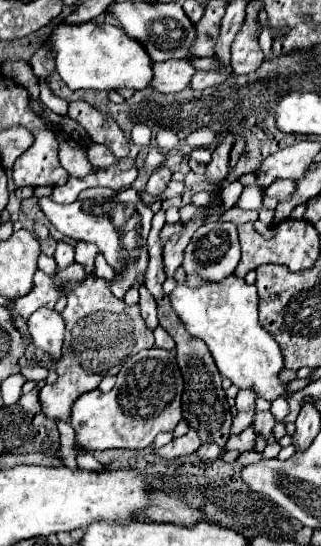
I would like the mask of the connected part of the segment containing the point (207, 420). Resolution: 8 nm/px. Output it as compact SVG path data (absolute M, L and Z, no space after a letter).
M160 210L155 213L152 219L151 233L147 239L149 245L149 273L145 279L145 287L151 291L151 295L155 297L157 305L159 305L159 325L175 339L175 353L177 353L177 363L179 369L183 373L185 379L185 391L183 391L183 417L187 419L189 427L197 429L201 433L201 441L203 443L217 443L219 447L225 447L227 439L229 439L229 429L231 429L231 411L227 405L227 397L225 391L221 389L221 375L217 373L217 367L213 365L213 357L209 357L209 349L203 341L199 341L197 337L189 335L181 323L181 319L177 317L177 313L171 307L171 299L167 295L163 295L163 281L167 279L165 275L165 267L163 267L163 243L159 239L161 228L166 222L165 211Z

